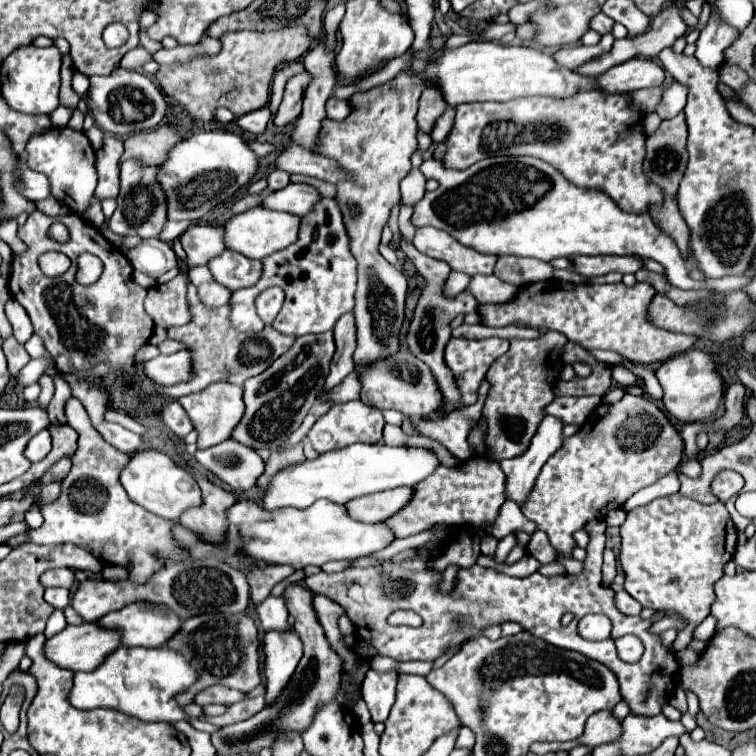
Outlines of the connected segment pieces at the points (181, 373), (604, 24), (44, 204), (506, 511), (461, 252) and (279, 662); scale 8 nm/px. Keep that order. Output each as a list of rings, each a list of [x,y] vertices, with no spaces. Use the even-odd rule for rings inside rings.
[[[177,351],[173,355],[159,355],[145,363],[145,375],[159,385],[177,385],[183,381],[191,381],[191,353]]]
[[[597,13],[593,19],[591,19],[591,23],[589,23],[589,27],[593,29],[593,31],[597,31],[599,35],[603,35],[603,33],[609,33],[611,29],[613,29],[613,19],[611,17],[607,17],[605,13]]]
[[[35,201],[37,203],[37,209],[47,213],[47,215],[53,215],[53,217],[59,217],[59,215],[65,215],[69,213],[69,209],[61,203],[61,201]]]
[[[505,501],[503,509],[499,511],[497,519],[495,519],[495,529],[493,529],[493,537],[497,541],[501,541],[503,537],[507,537],[513,529],[521,529],[529,534],[535,532],[533,521],[529,521],[527,517],[523,517],[519,505],[515,505],[515,501]]]
[[[417,227],[413,245],[433,259],[447,261],[452,270],[471,276],[491,275],[497,263],[497,255],[485,255],[471,247],[465,247],[445,231],[439,231],[435,227]]]
[[[295,629],[287,631],[267,631],[265,635],[265,679],[267,693],[265,699],[271,705],[283,687],[287,685],[291,673],[295,671],[303,655],[303,643]]]

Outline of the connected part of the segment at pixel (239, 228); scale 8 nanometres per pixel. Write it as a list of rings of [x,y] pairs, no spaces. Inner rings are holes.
[[[263,207],[249,209],[241,215],[235,215],[231,221],[225,223],[225,233],[227,233],[227,249],[235,249],[247,257],[269,257],[275,251],[285,249],[287,245],[293,245],[297,241],[297,233],[301,227],[301,217],[293,213],[283,213],[283,211],[271,211]]]

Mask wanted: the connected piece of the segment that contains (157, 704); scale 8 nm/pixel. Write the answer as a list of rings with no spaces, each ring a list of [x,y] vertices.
[[[119,647],[107,661],[89,673],[75,673],[75,683],[71,689],[71,705],[77,709],[97,709],[97,707],[111,707],[119,709],[127,715],[135,715],[141,721],[189,721],[193,729],[213,733],[217,731],[215,725],[189,717],[183,707],[177,705],[175,695],[187,691],[199,679],[197,669],[189,663],[189,659],[173,651],[169,647]]]

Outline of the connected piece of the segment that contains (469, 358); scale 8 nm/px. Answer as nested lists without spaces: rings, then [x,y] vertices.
[[[491,337],[491,339],[455,339],[447,343],[445,361],[455,373],[457,385],[461,389],[463,405],[473,405],[477,401],[477,391],[481,379],[485,377],[491,363],[507,353],[509,341]]]

